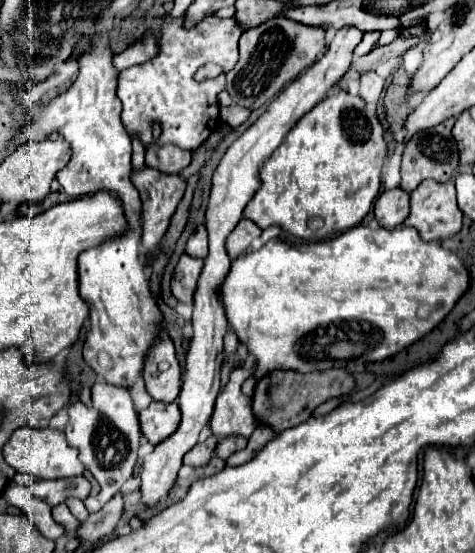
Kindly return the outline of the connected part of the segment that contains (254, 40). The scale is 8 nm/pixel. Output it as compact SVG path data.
M272 17L266 23L252 27L240 37L240 61L226 73L226 91L232 101L250 109L268 103L282 87L306 71L326 49L324 31L320 27L302 25L286 17Z

